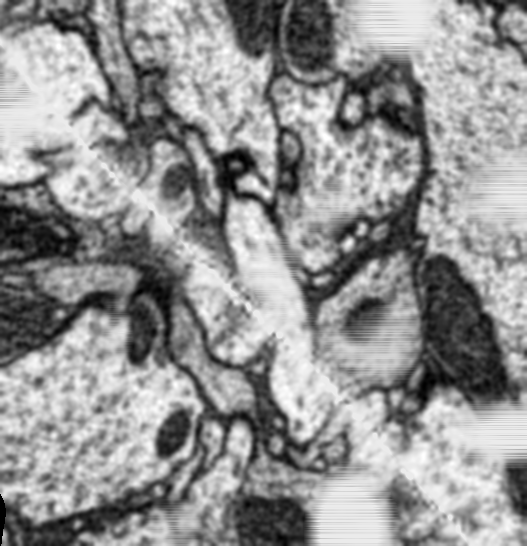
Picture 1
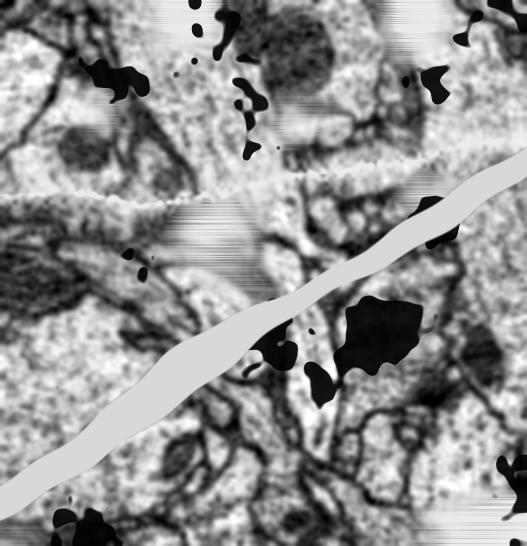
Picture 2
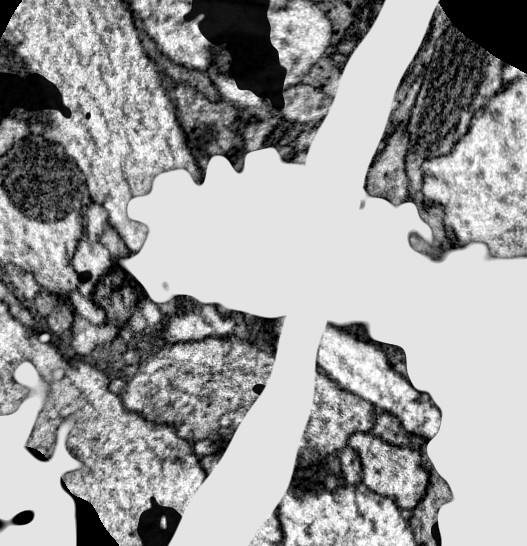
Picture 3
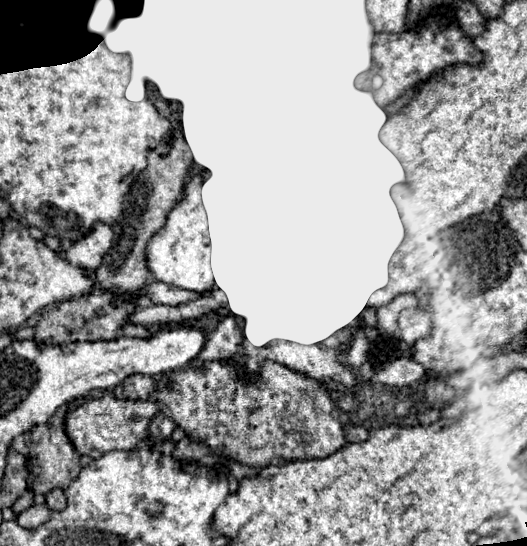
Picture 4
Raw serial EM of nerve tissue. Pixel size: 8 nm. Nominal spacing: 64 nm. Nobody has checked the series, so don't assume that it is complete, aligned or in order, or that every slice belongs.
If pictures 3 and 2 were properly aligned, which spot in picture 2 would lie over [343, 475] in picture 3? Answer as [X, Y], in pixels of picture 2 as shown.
[411, 425]

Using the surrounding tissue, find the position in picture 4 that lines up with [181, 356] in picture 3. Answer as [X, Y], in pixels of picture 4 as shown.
[293, 382]

